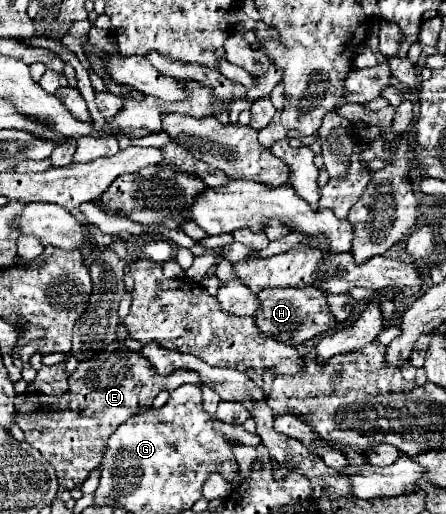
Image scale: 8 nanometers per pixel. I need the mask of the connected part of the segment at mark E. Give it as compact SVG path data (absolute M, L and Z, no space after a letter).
M110 343L102 351L94 353L92 359L80 361L76 373L68 379L68 383L70 389L62 397L42 395L42 393L16 395L16 425L24 431L26 435L24 441L42 453L42 457L56 469L58 483L66 489L74 489L76 485L80 485L88 477L88 473L100 465L100 455L104 453L104 443L108 441L108 437L126 419L140 413L140 409L150 407L152 399L162 389L174 391L184 383L200 385L200 389L204 389L204 385L200 383L200 379L196 379L196 375L192 375L192 371L176 371L176 375L166 375L166 377L158 375L156 369L148 363L148 359L144 359L140 353L130 351L128 347L120 347L120 343Z

